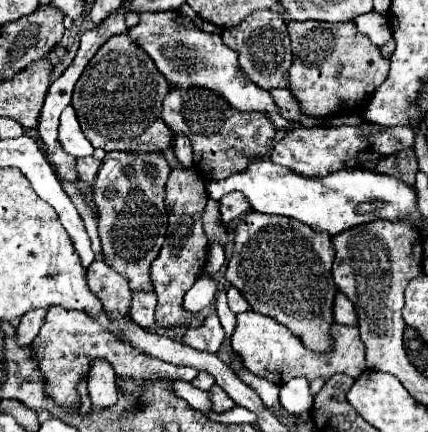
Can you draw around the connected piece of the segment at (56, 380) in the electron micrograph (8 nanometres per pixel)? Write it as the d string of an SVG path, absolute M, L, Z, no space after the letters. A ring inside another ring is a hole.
M59 305L49 308L48 315L44 319L44 327L40 329L38 337L32 343L38 343L36 359L46 377L46 393L52 399L56 399L60 405L74 407L74 409L80 407L76 385L82 377L88 375L88 365L90 365L90 359L94 357L108 359L116 371L116 377L126 377L126 379L142 381L142 379L158 379L160 375L160 377L182 379L190 383L198 375L194 367L178 367L178 365L164 363L156 357L144 355L132 345L116 339L108 329L100 329L100 325L83 311L68 310Z

